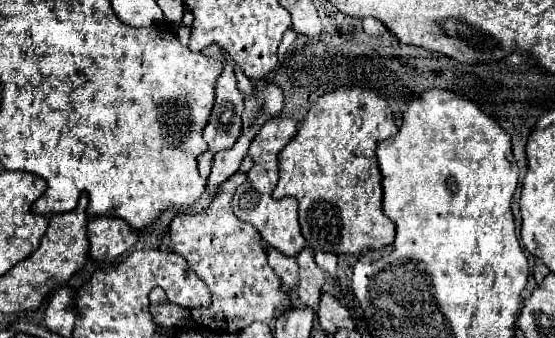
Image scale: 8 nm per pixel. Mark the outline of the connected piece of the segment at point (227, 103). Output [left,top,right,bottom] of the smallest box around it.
[199,44,243,179]

